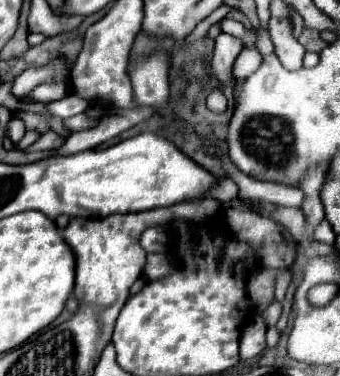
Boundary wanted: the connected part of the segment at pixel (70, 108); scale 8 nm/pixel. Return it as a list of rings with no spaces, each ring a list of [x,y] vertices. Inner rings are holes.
[[[80,98],[80,103],[50,103],[48,110],[54,116],[59,116],[63,120],[83,113],[88,106],[88,101]]]

